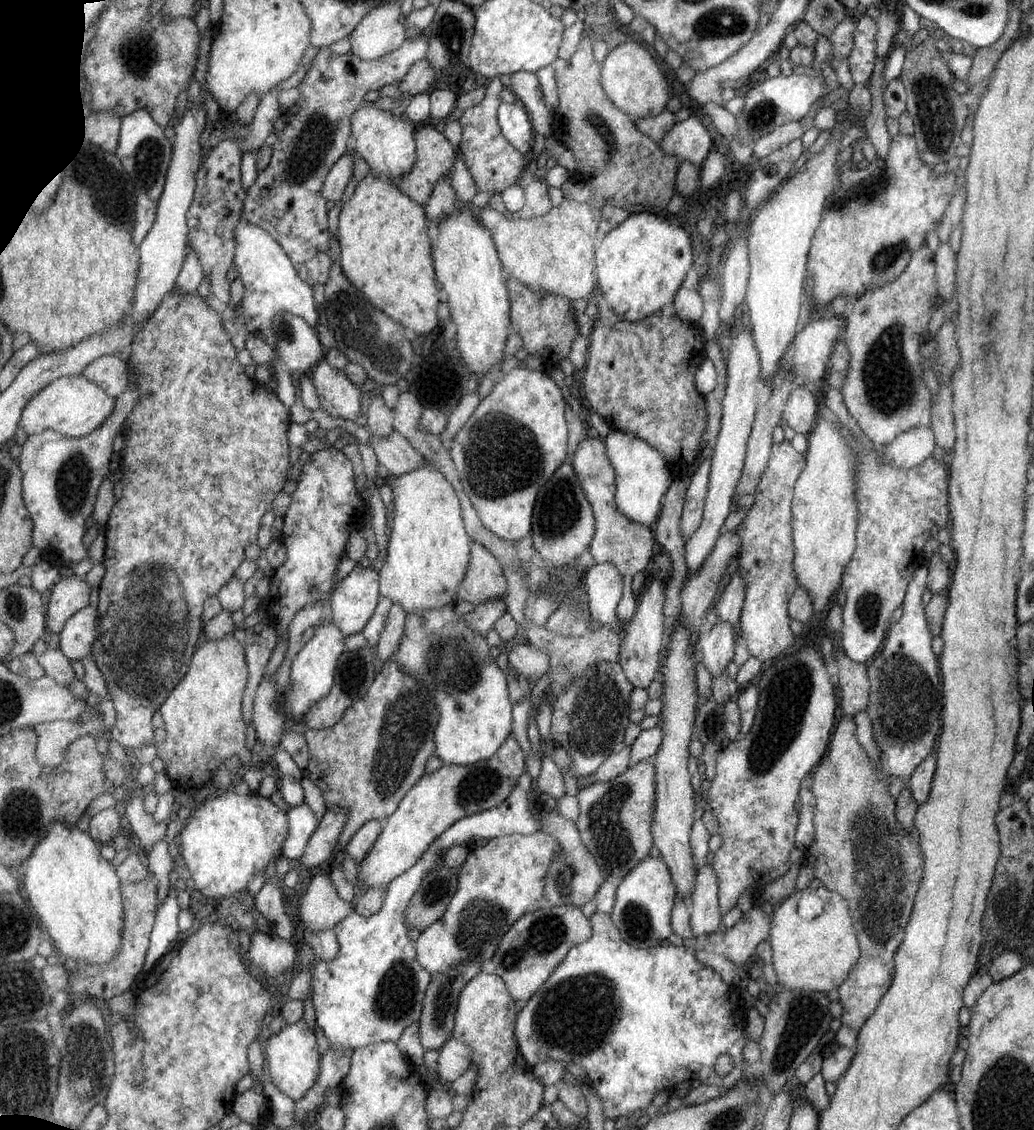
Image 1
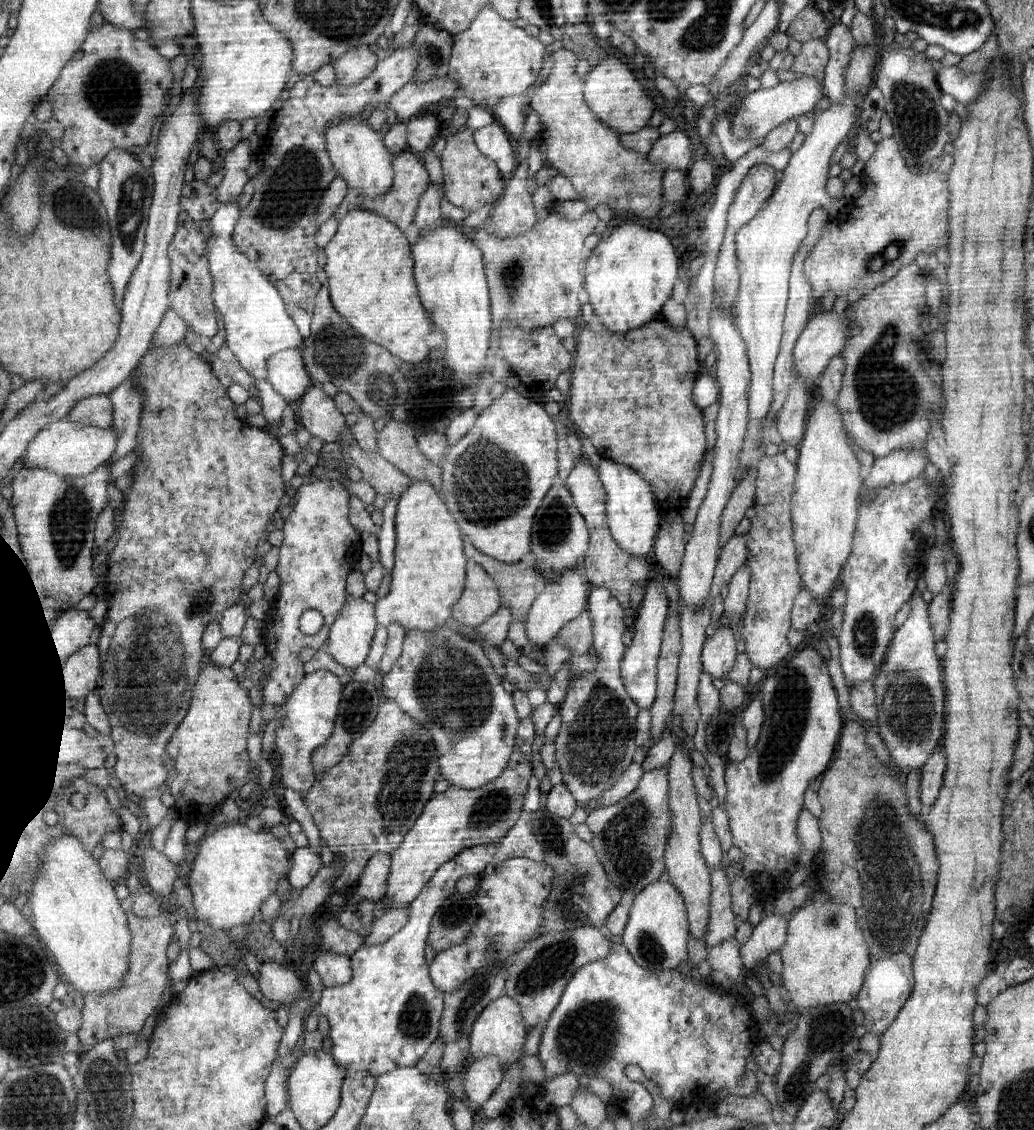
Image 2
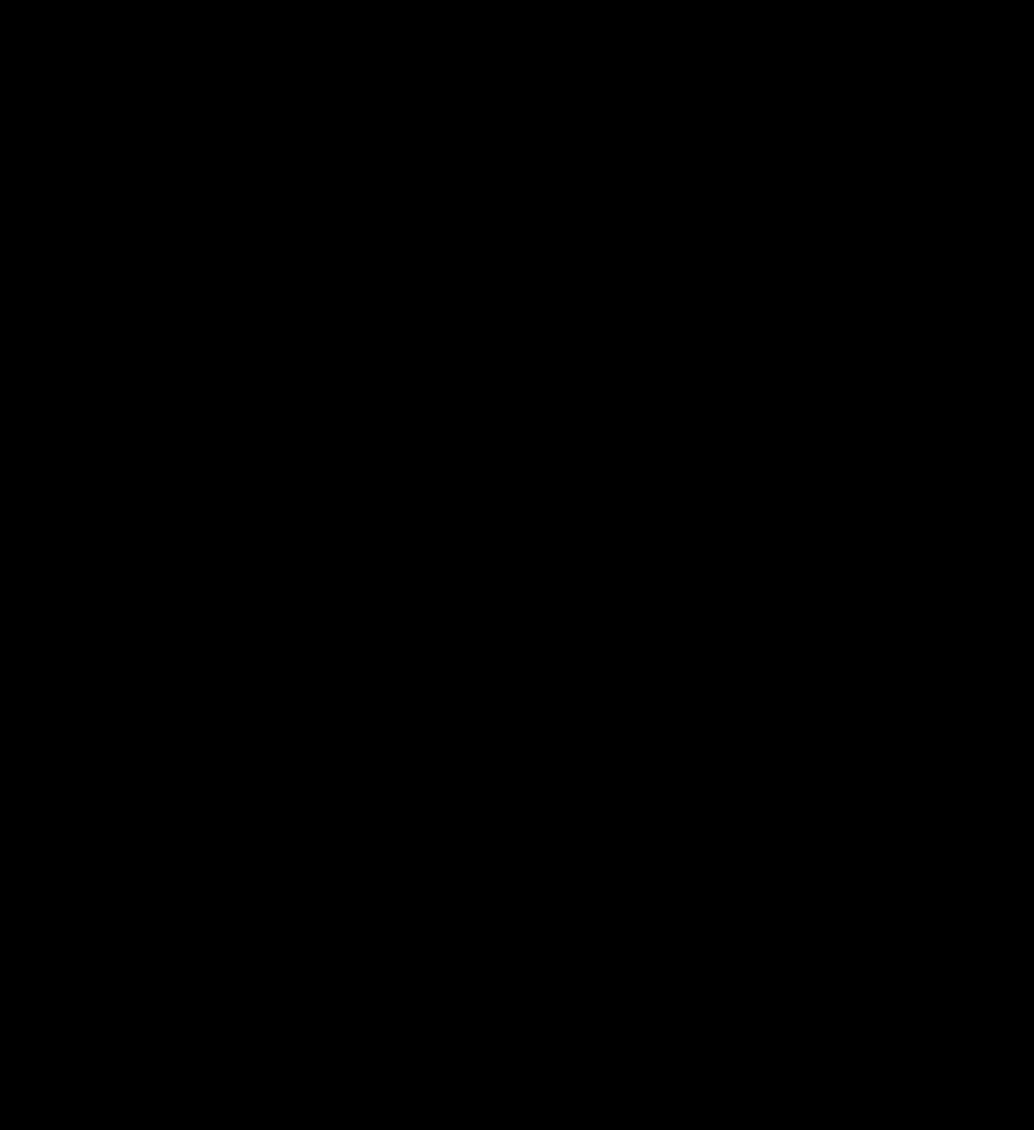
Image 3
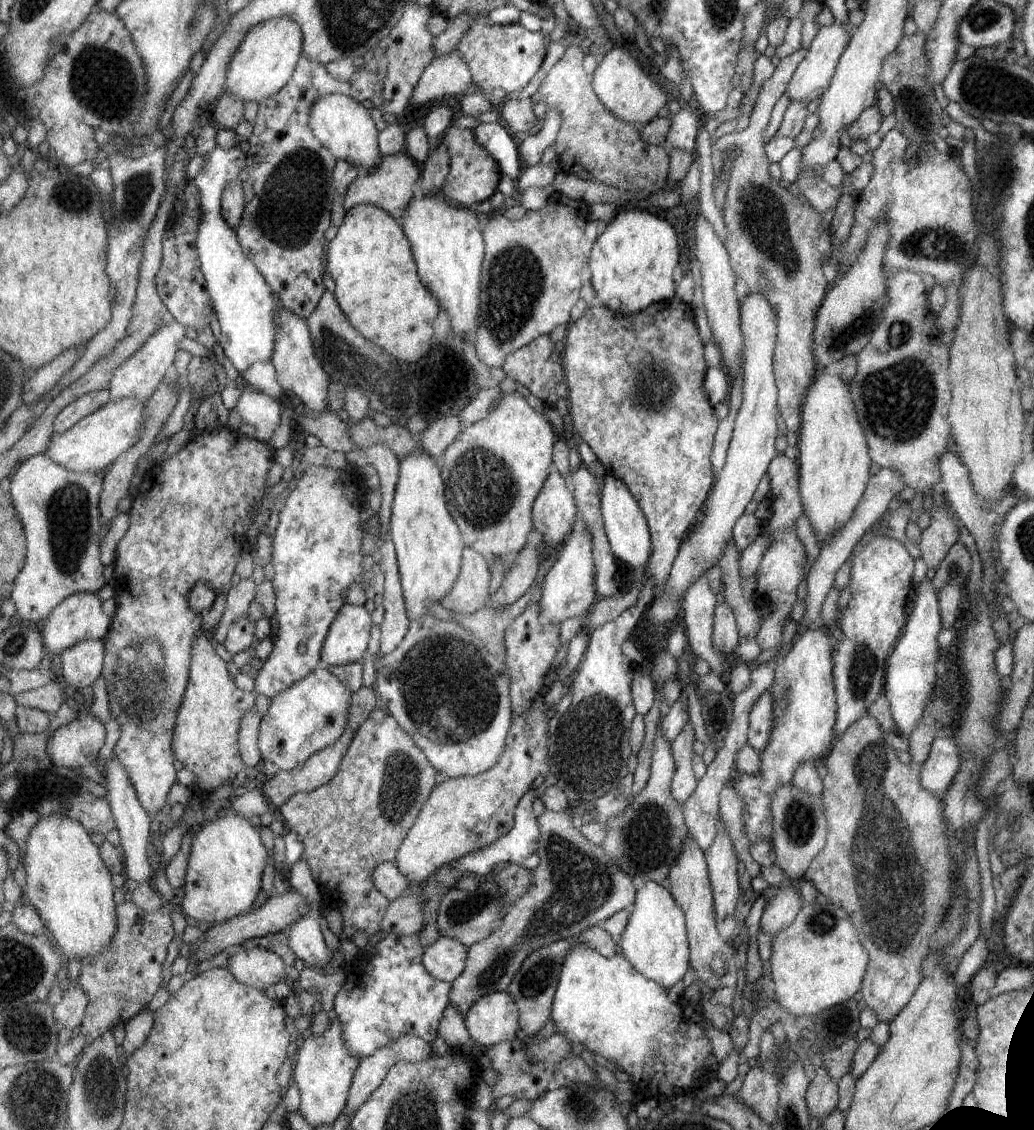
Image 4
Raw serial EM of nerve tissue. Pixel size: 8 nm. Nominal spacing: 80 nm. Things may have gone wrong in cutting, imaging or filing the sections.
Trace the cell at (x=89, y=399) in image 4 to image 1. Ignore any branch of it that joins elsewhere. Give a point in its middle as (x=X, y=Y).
(x=111, y=372)

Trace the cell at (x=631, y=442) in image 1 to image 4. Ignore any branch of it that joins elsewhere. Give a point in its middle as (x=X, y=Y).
(x=626, y=522)

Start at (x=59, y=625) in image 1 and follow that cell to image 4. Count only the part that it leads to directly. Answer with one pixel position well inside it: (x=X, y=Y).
(x=81, y=618)

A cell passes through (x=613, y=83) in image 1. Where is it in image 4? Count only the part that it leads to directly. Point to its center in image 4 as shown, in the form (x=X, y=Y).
(x=627, y=91)

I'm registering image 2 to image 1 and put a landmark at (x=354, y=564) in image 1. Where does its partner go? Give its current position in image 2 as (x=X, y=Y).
(x=353, y=596)

